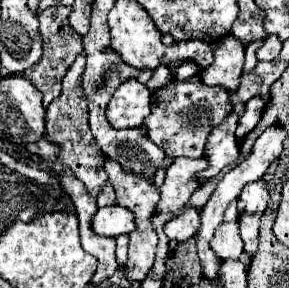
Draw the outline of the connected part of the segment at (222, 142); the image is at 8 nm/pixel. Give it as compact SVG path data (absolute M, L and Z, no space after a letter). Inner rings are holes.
M232 113L226 117L224 125L212 131L212 137L208 137L208 149L206 149L210 167L204 173L200 173L200 179L216 177L226 165L232 165L240 157L240 145L234 135L236 125L238 125L238 115Z

